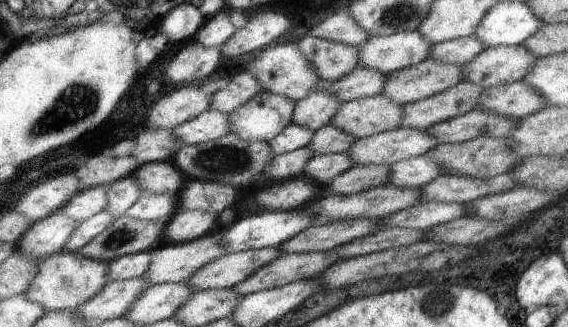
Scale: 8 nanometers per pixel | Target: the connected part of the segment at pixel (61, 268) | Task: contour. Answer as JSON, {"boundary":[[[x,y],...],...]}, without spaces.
{"boundary":[[[55,252],[38,263],[38,273],[23,295],[32,302],[42,304],[48,310],[73,309],[91,299],[109,282],[109,263],[92,260],[77,252]]]}

